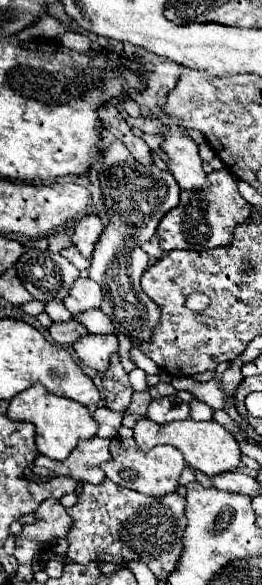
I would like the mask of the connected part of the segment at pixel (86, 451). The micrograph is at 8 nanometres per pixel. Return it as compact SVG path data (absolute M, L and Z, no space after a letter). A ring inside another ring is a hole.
M95 436L91 440L79 442L79 446L63 462L57 462L57 460L51 460L51 458L39 454L33 464L45 466L55 476L69 476L69 478L75 478L77 482L99 484L105 480L105 474L99 466L101 466L101 462L107 462L109 458L111 458L109 440Z

